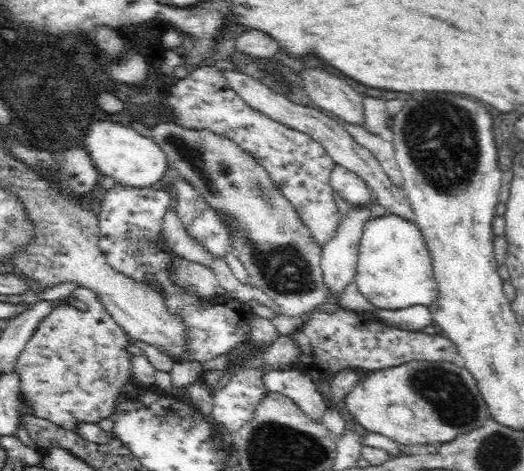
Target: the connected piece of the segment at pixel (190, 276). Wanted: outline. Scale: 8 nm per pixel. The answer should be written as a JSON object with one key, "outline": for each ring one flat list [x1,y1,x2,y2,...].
{"outline":[[176,254,171,257,169,278,197,296,211,298,225,293,219,280,208,267]]}

